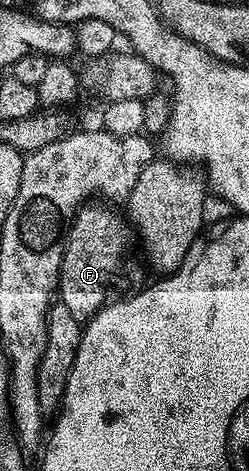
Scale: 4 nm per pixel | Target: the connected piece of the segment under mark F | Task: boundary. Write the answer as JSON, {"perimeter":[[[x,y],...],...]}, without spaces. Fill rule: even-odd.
{"perimeter":[[[86,204],[74,216],[70,228],[66,232],[65,242],[62,247],[62,263],[60,264],[60,276],[58,277],[57,297],[61,305],[76,316],[80,323],[87,323],[90,317],[100,312],[119,293],[118,281],[122,278],[122,257],[126,254],[126,237],[131,237],[132,230],[127,219],[121,213],[109,210],[106,204]]]}

